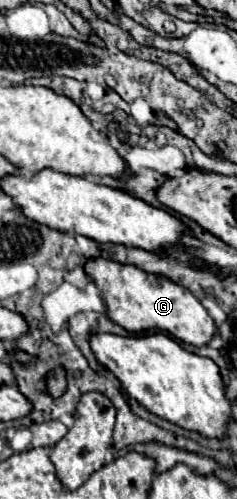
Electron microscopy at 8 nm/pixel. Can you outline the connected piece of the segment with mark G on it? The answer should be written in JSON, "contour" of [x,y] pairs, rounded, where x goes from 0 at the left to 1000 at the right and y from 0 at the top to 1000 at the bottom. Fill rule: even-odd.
{"contour":[[[392,519],[359,531],[367,551],[435,587],[451,607],[451,631],[468,643],[536,659],[544,667],[603,663],[688,663],[772,687],[857,695],[916,667],[907,643],[882,635],[873,619],[831,595],[781,575],[646,547],[612,547],[561,531],[511,531],[460,519]]]}

